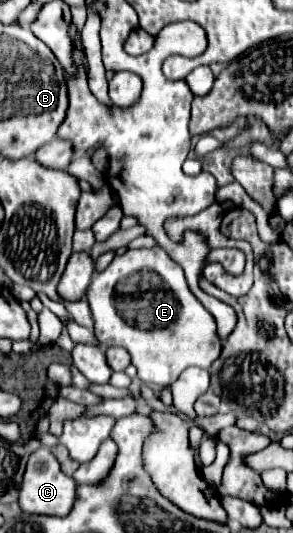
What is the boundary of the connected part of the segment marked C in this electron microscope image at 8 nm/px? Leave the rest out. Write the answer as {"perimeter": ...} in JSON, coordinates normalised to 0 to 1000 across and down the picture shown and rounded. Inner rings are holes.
{"perimeter":[[[160,839],[126,842],[99,865],[92,880],[78,887],[78,902],[65,914],[65,947],[78,962],[126,962],[126,966],[229,966],[249,951],[256,936],[256,902],[208,887],[195,861],[174,854]]]}

